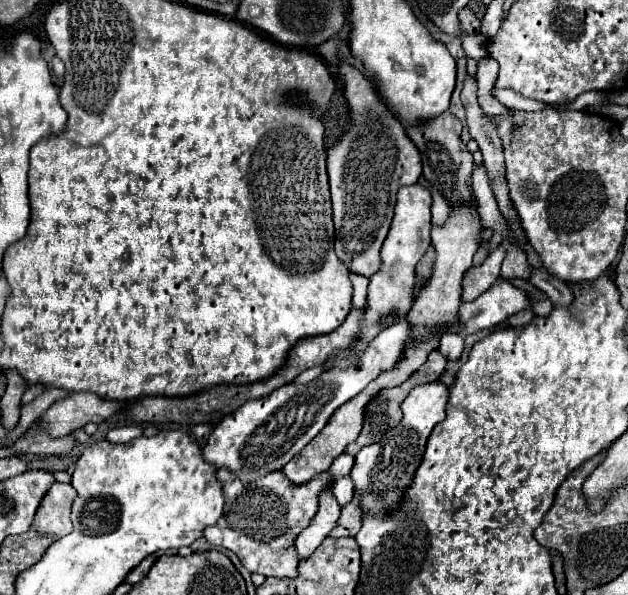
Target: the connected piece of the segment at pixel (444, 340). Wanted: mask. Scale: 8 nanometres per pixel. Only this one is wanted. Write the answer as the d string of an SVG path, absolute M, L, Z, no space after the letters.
M445 334L441 336L439 348L437 348L447 360L457 360L463 352L463 336L461 334Z

